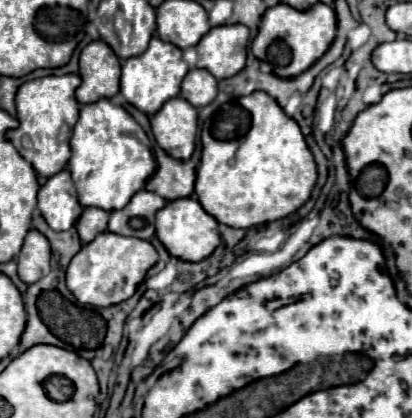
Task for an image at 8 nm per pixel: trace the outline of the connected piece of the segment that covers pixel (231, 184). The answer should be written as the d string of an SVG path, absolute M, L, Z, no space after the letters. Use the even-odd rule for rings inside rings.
M252 92L248 96L242 96L242 106L252 114L248 134L244 136L244 140L234 142L234 158L230 158L226 166L218 166L218 162L210 158L210 162L202 162L202 166L196 168L196 190L194 190L198 202L202 202L202 208L210 210L210 214L214 214L214 218L218 218L220 224L232 228L250 228L250 226L258 226L258 224L266 224L290 216L310 198L318 178L314 156L304 140L298 122L286 116L280 104L268 92ZM240 144L244 144L246 148L244 156L238 154Z

